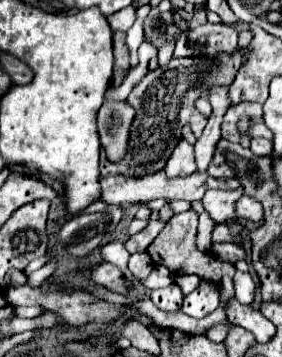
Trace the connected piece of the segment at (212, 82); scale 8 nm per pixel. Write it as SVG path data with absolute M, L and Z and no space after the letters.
M238 46L232 54L216 54L214 58L172 58L166 66L158 66L156 70L148 72L128 96L130 106L136 108L134 122L130 124L128 150L118 162L106 158L106 152L102 150L100 174L142 178L146 174L156 174L158 170L164 170L174 146L180 142L184 126L190 126L194 134L202 134L206 118L196 110L194 102L202 96L202 92L208 92L214 86L230 86L238 68L246 60L246 54L242 50L244 48Z

